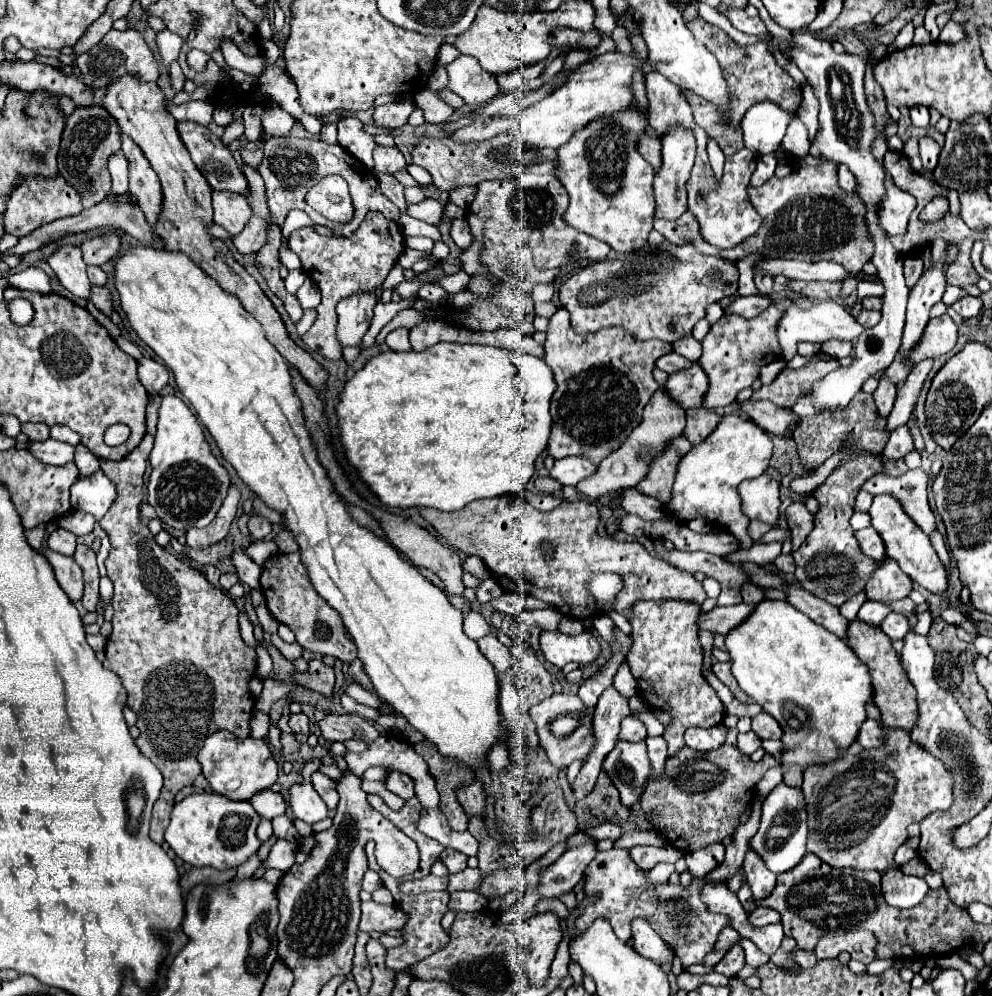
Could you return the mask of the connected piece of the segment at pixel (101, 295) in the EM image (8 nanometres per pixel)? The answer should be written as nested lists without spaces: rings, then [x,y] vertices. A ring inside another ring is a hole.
[[[92,286],[90,302],[92,302],[100,312],[104,312],[106,316],[110,316],[110,314],[112,314],[112,300],[110,300],[110,292],[108,292],[108,288]]]

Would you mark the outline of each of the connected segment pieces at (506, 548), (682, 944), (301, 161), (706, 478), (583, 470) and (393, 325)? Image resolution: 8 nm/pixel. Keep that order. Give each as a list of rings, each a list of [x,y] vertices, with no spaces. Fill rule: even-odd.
[[[496,496],[496,500],[474,500],[468,504],[468,508],[462,508],[460,512],[436,512],[432,508],[422,508],[420,514],[434,526],[438,534],[442,534],[452,548],[458,548],[466,554],[478,554],[484,564],[492,570],[496,578],[502,578],[500,586],[508,592],[518,594],[532,594],[538,600],[554,606],[566,616],[572,618],[594,618],[598,614],[598,608],[592,604],[592,598],[588,592],[584,592],[584,580],[592,572],[616,572],[624,580],[624,592],[616,598],[616,612],[630,616],[630,608],[638,600],[696,600],[704,602],[706,592],[702,590],[702,584],[688,572],[680,572],[678,568],[672,568],[670,564],[664,564],[664,560],[654,558],[642,544],[638,542],[616,542],[608,536],[598,534],[598,522],[600,514],[598,508],[588,502],[562,502],[550,512],[534,510],[522,496]],[[540,542],[552,542],[554,544],[554,560],[544,560],[544,552],[538,548]]]
[[[612,848],[612,850],[606,850],[606,852],[598,852],[596,854],[596,858],[588,864],[588,868],[586,868],[586,894],[598,894],[598,900],[594,902],[594,904],[590,904],[588,908],[586,908],[586,912],[578,918],[578,930],[582,932],[588,924],[592,924],[592,920],[596,918],[596,916],[604,916],[610,924],[612,924],[612,928],[614,928],[614,932],[616,932],[616,936],[622,940],[622,942],[628,942],[630,940],[630,920],[632,918],[636,918],[636,916],[644,916],[644,918],[648,918],[648,922],[652,924],[652,928],[662,936],[662,940],[674,950],[674,954],[678,954],[680,956],[680,960],[682,960],[682,966],[686,968],[686,966],[692,966],[692,964],[700,964],[702,962],[702,958],[714,948],[714,942],[716,942],[716,938],[718,938],[718,932],[720,932],[720,928],[724,928],[724,926],[728,926],[728,916],[722,916],[722,914],[712,914],[712,912],[708,912],[706,910],[706,906],[700,902],[700,884],[702,884],[704,880],[700,880],[700,882],[692,882],[690,886],[672,886],[672,884],[664,884],[664,886],[650,886],[650,882],[646,880],[646,874],[640,870],[640,868],[636,868],[636,864],[632,862],[632,858],[628,856],[628,850],[620,850],[620,848]]]
[[[272,136],[266,140],[264,144],[264,158],[258,166],[258,172],[260,176],[264,178],[266,182],[266,198],[268,198],[268,208],[270,212],[276,216],[276,222],[278,226],[284,224],[284,218],[286,214],[292,210],[292,208],[298,208],[298,210],[306,210],[306,214],[316,222],[316,224],[322,224],[322,226],[330,226],[334,228],[340,236],[348,238],[358,226],[360,222],[366,218],[368,212],[376,210],[376,212],[382,212],[386,218],[390,220],[396,220],[400,218],[400,210],[398,206],[394,206],[380,190],[378,186],[378,178],[372,176],[372,172],[368,168],[364,168],[364,164],[360,164],[358,160],[354,160],[350,156],[350,152],[344,152],[344,148],[340,144],[328,144],[328,142],[322,142],[318,138],[292,138],[292,136]],[[328,174],[340,174],[346,182],[348,182],[348,188],[350,188],[350,196],[352,196],[352,204],[354,204],[354,218],[346,224],[346,226],[340,226],[328,218],[324,218],[322,214],[318,214],[316,210],[312,210],[304,196],[306,192],[316,184],[320,182],[324,176]]]
[[[736,414],[722,416],[716,430],[680,458],[672,486],[672,498],[666,504],[666,510],[682,522],[702,518],[710,526],[720,526],[732,532],[742,542],[742,548],[750,548],[752,538],[746,532],[750,518],[740,510],[738,486],[742,480],[752,480],[764,474],[770,456],[772,440],[762,428]]]
[[[568,456],[568,458],[560,458],[554,462],[554,468],[550,470],[550,476],[558,482],[562,482],[564,486],[576,486],[578,480],[590,476],[592,472],[596,472],[596,466],[590,464],[586,458],[576,458],[576,456]]]
[[[405,309],[400,311],[378,334],[376,337],[376,343],[381,344],[384,342],[387,334],[392,330],[395,330],[399,327],[404,327],[407,329],[413,328],[416,324],[421,322],[425,316],[414,310],[414,309]]]

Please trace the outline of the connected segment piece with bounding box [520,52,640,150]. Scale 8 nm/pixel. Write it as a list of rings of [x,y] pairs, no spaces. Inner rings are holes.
[[[606,52],[590,64],[582,64],[570,80],[558,88],[552,96],[520,112],[522,144],[534,150],[556,150],[570,140],[570,136],[592,120],[610,116],[618,110],[630,108],[636,100],[632,96],[632,70],[640,62],[634,56],[624,56],[622,52]]]

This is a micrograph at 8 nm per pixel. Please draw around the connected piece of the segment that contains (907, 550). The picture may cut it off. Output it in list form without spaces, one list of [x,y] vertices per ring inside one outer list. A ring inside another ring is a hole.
[[[878,494],[878,496],[874,496],[874,502],[872,502],[868,514],[872,518],[872,526],[878,530],[880,538],[884,540],[886,554],[898,562],[902,572],[906,572],[916,584],[924,586],[932,594],[938,594],[940,598],[948,598],[946,570],[944,570],[942,562],[938,560],[938,556],[930,544],[930,538],[924,536],[924,532],[914,524],[914,520],[908,514],[904,514],[904,510],[900,508],[900,502],[890,494]]]

